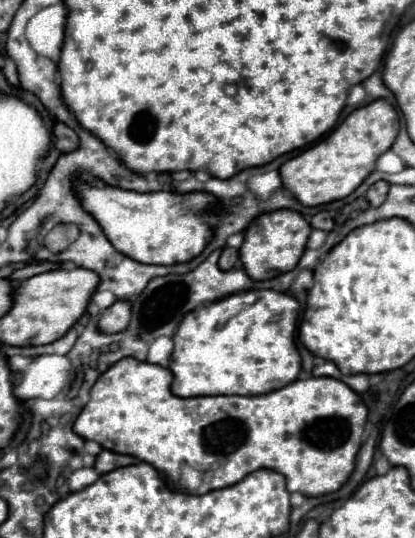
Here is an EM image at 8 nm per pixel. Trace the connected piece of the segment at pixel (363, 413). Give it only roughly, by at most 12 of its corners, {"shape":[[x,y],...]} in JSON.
{"shape":[[121,359],[73,431],[197,493],[257,469],[317,497],[353,475],[367,423],[333,377],[183,399]]}

